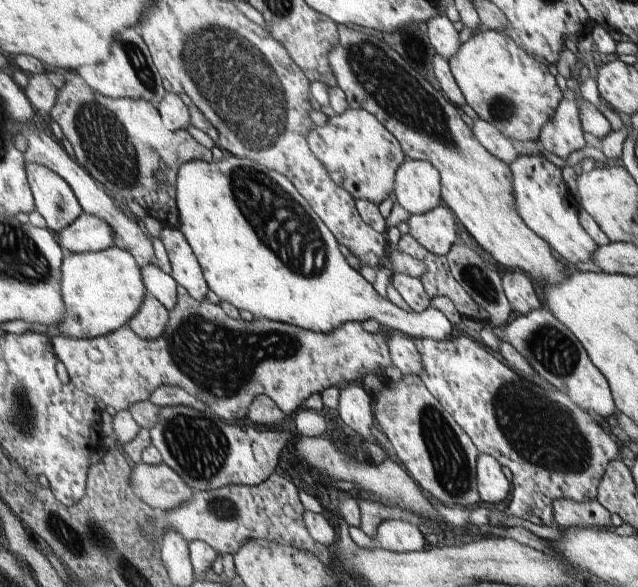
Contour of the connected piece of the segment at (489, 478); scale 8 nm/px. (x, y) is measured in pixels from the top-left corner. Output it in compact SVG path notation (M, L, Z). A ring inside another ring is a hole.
M488 453L479 455L477 480L481 500L484 502L500 504L510 492L510 482L502 474L500 461Z

